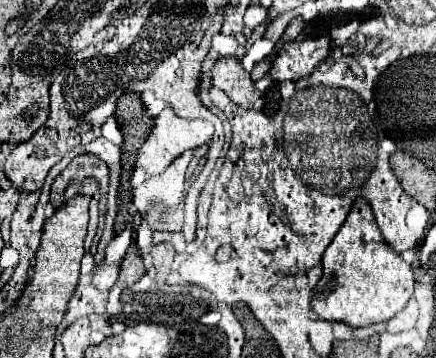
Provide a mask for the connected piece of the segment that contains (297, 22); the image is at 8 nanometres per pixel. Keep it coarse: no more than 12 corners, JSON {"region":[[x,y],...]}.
{"region":[[295,17],[285,33],[283,41],[293,41],[301,33],[301,17]]}

